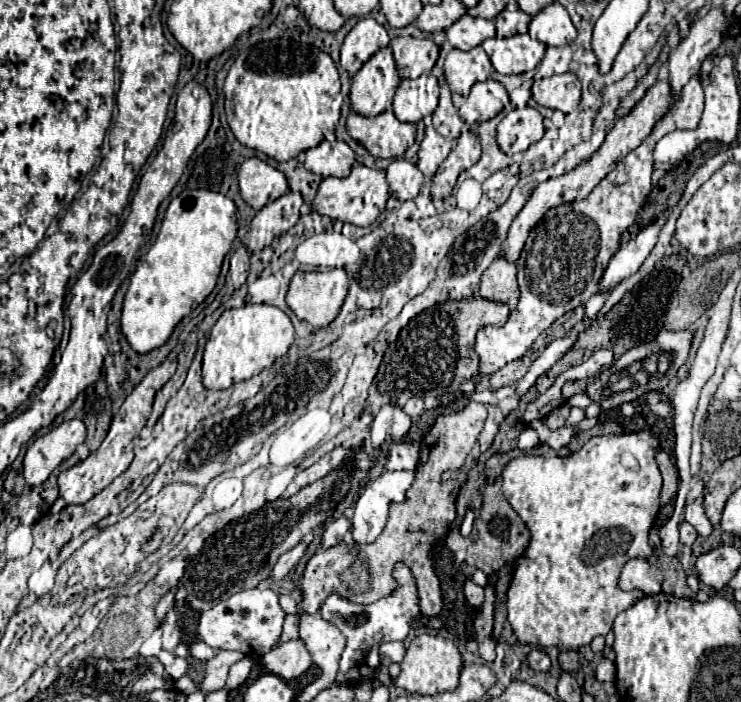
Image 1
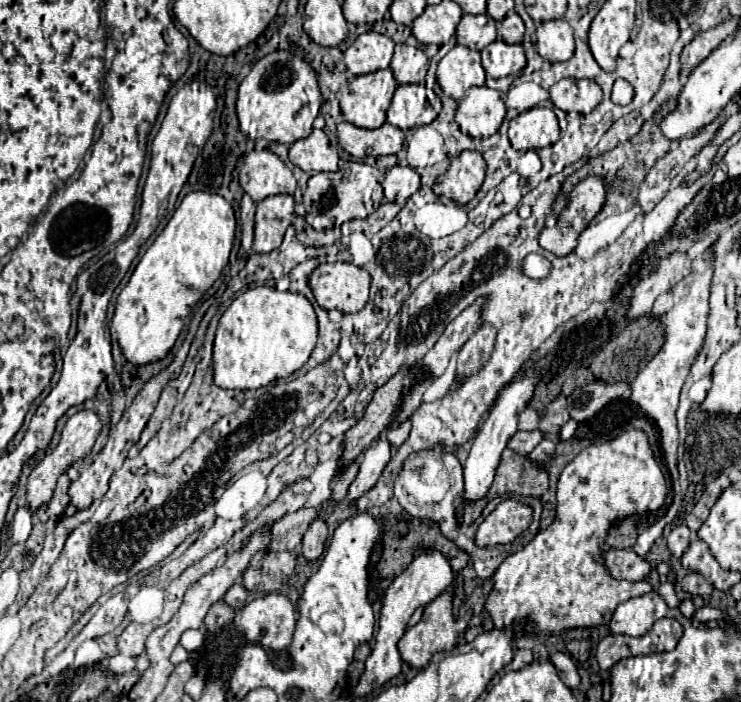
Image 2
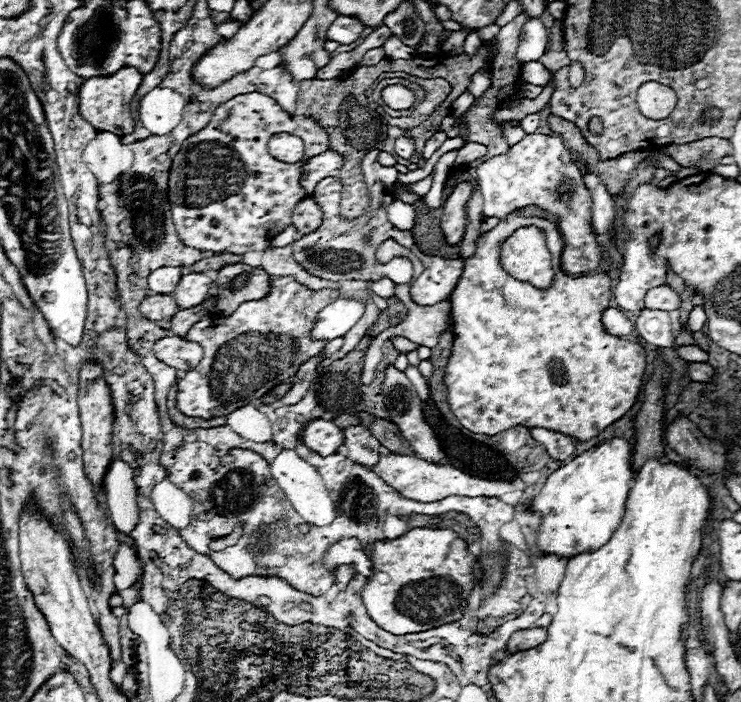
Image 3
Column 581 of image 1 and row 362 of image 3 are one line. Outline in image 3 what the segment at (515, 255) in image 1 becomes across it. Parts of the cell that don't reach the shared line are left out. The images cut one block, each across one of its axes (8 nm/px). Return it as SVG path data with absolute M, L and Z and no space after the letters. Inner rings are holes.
M164 336L154 342L152 350L158 360L182 372L188 372L202 360L202 346L180 336Z

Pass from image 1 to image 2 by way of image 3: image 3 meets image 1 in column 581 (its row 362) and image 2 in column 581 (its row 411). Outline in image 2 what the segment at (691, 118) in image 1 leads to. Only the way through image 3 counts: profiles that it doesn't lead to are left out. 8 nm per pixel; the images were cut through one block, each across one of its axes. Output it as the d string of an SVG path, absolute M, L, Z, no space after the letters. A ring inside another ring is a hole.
M592 176L592 178L580 180L580 182L574 186L574 190L570 192L570 196L566 198L566 206L564 206L562 214L560 214L556 220L548 222L548 224L544 226L544 230L540 232L540 240L538 240L540 246L542 246L544 250L556 254L556 256L568 256L568 254L572 254L572 252L576 250L576 238L578 238L578 236L588 228L588 224L602 212L604 204L606 204L604 178Z

